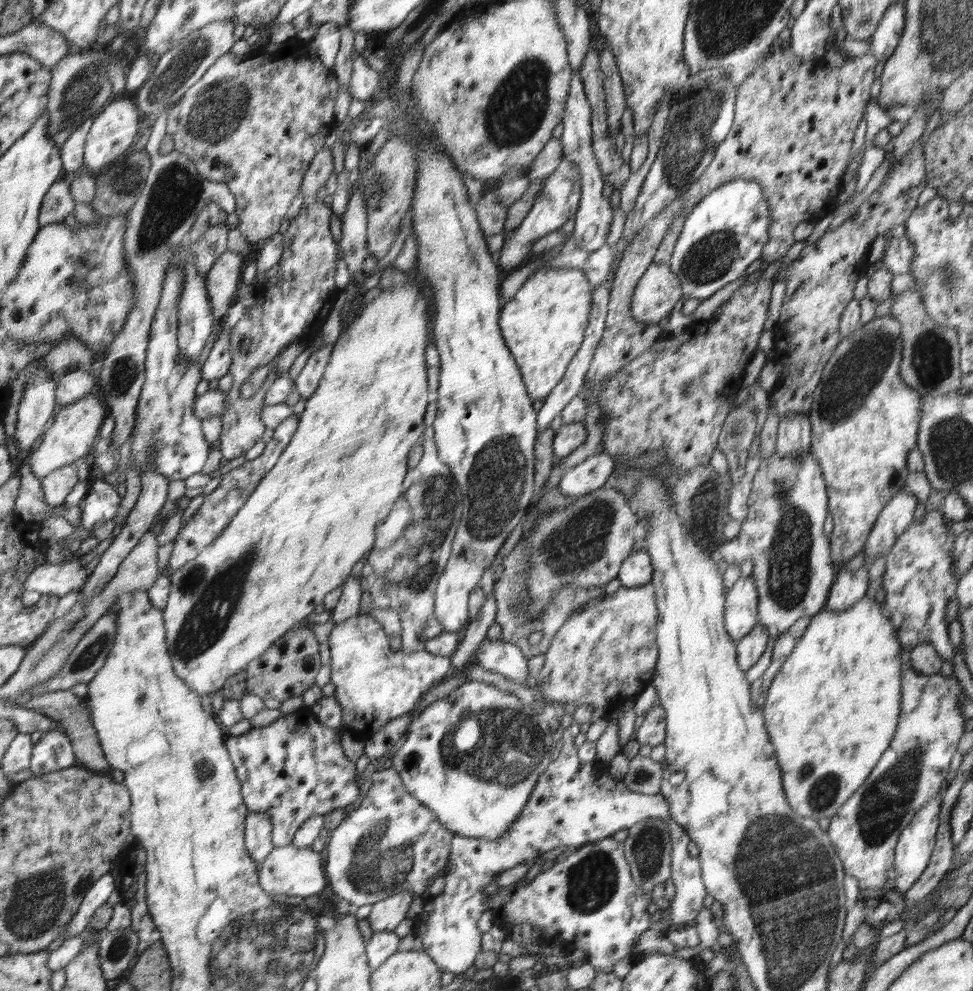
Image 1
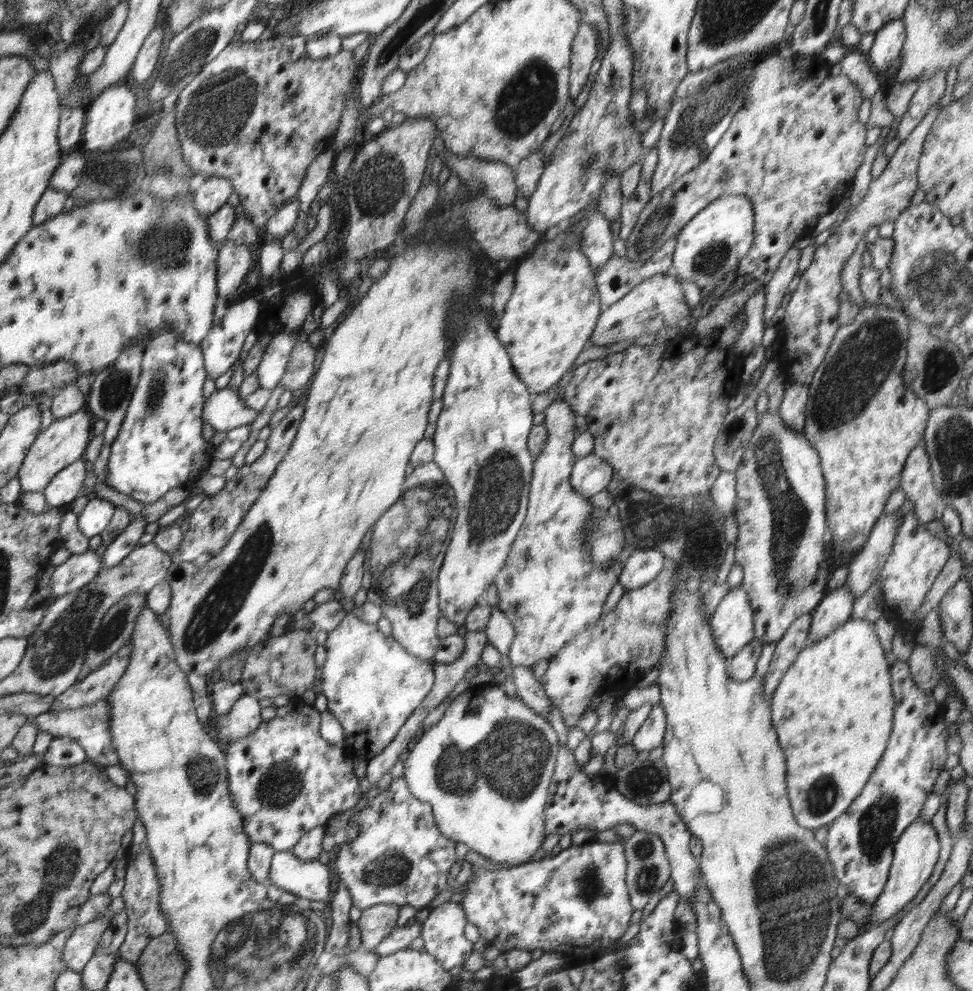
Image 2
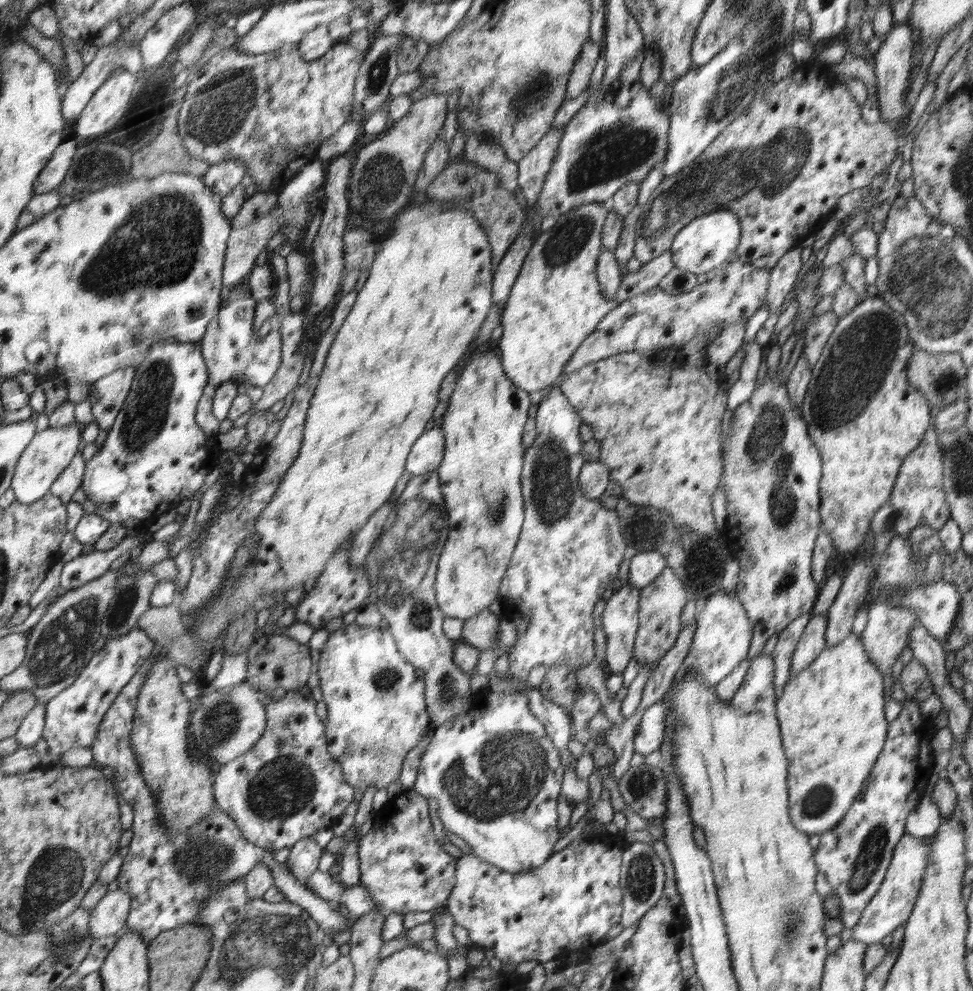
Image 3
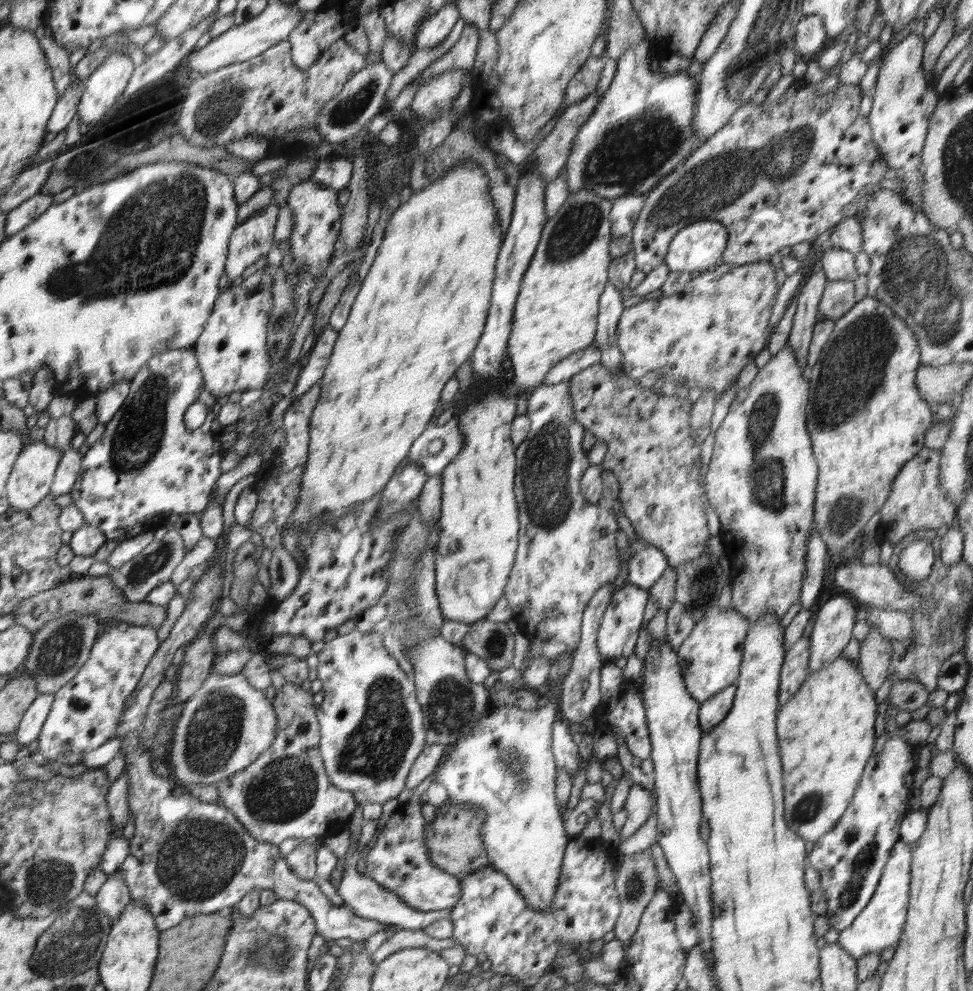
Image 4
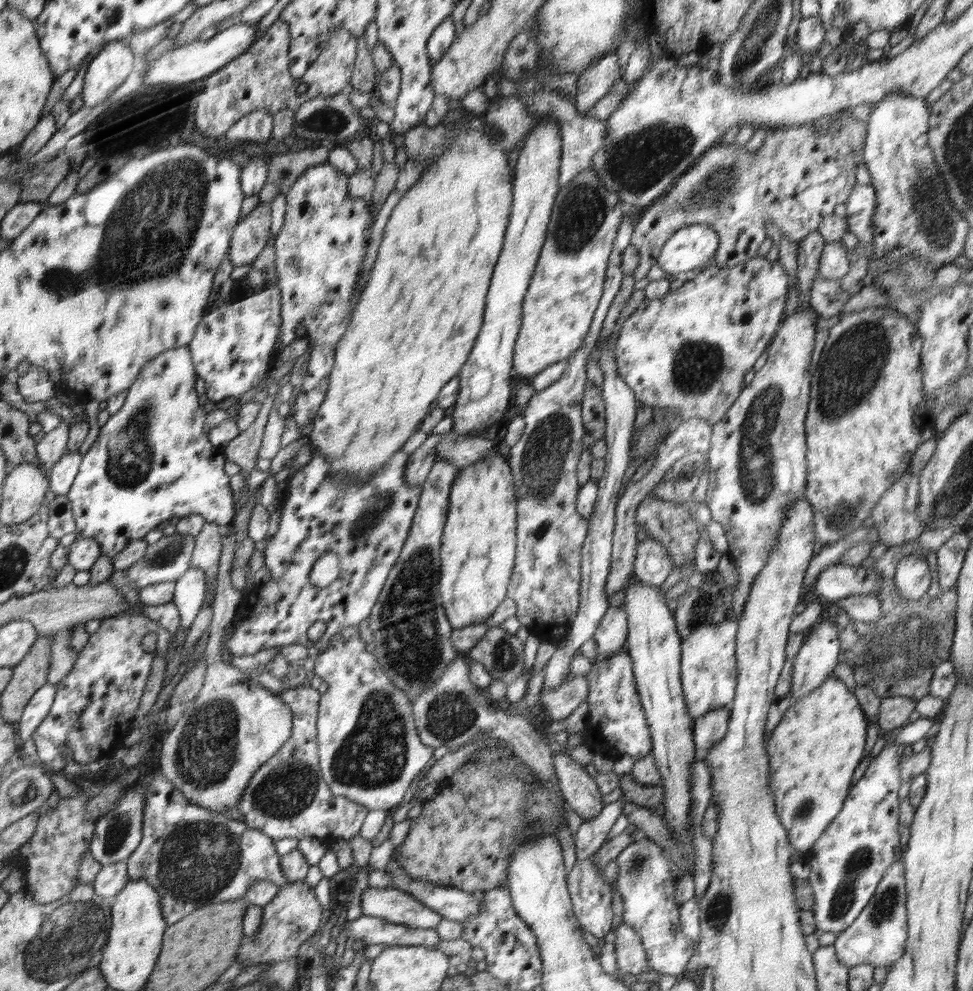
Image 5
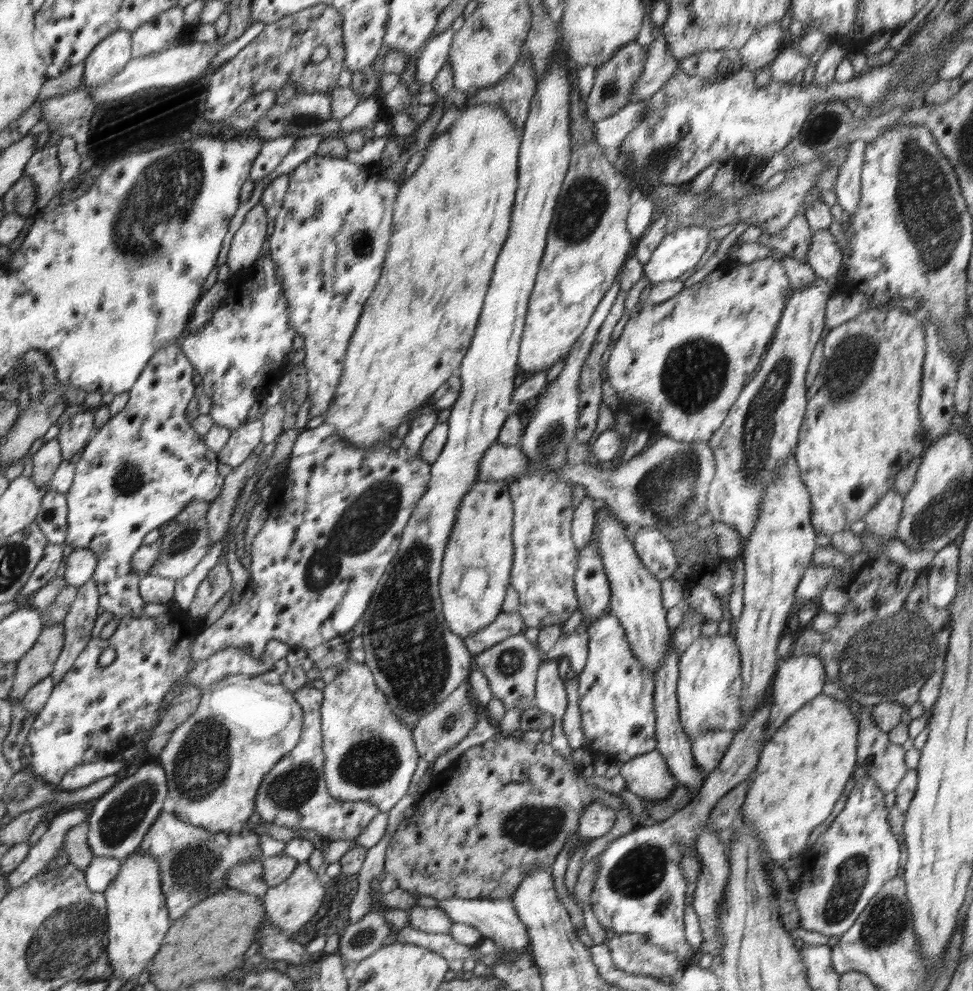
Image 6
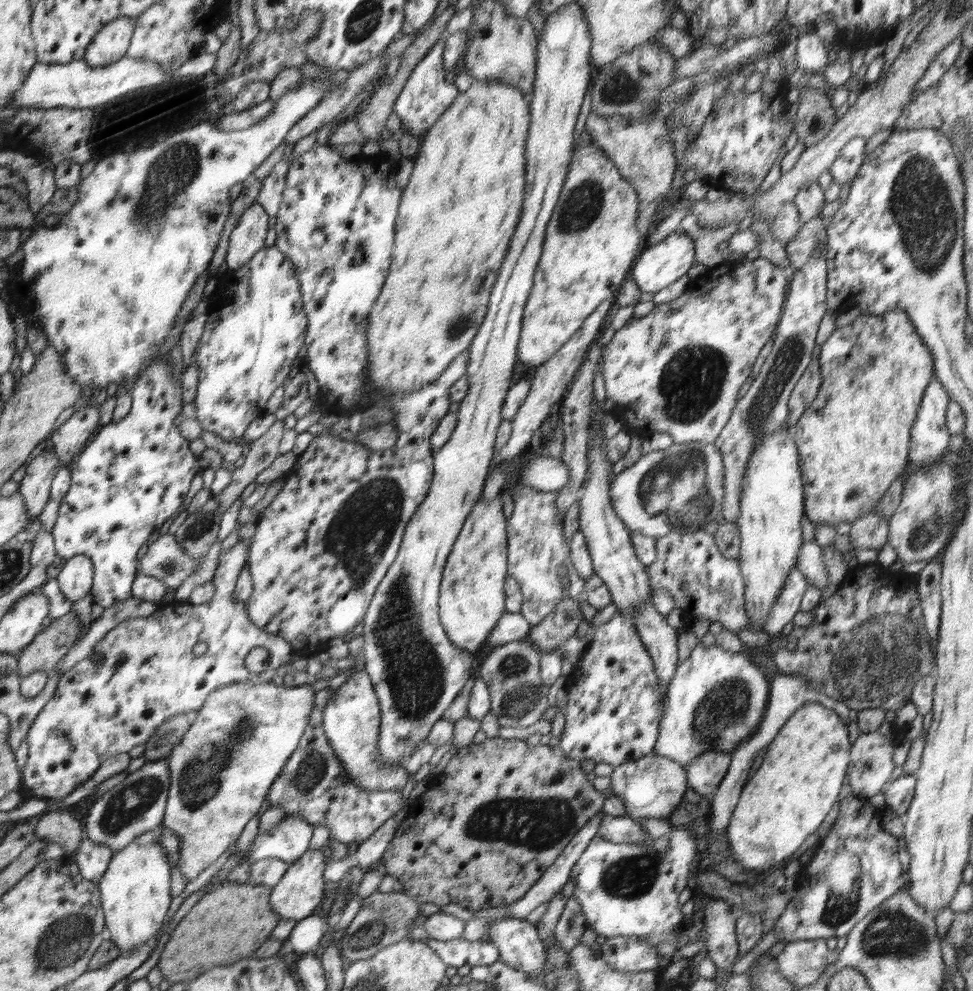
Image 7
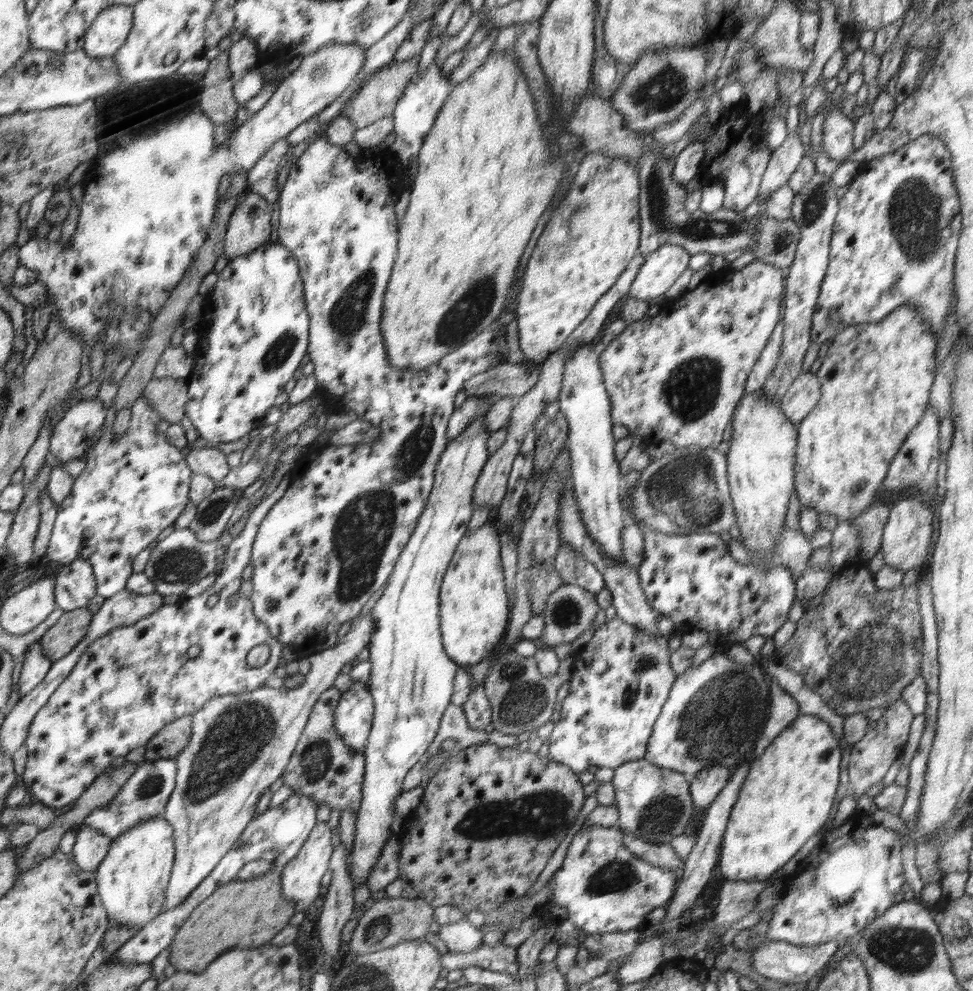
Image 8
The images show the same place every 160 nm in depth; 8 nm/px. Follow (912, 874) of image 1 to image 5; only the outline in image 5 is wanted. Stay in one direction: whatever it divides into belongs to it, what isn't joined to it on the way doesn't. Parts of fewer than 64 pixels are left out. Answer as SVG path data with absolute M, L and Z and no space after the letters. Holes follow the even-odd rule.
M897 859L888 867L870 902L864 906L856 920L846 930L836 934L833 945L840 964L849 966L851 969L864 962L874 968L889 970L904 954L907 943L907 892L904 863L903 859Z

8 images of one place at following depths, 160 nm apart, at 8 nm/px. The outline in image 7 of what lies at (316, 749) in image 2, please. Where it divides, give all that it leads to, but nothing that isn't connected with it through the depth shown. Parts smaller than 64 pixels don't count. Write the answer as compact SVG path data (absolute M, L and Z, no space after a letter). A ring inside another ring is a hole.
M325 688L315 692L315 706L307 724L307 731L286 768L276 778L267 800L271 805L282 807L286 815L298 815L311 825L327 826L329 836L338 842L360 844L370 838L391 816L409 806L409 803L402 800L401 792L360 790L354 782L346 780L349 778L347 771L332 750L322 728L322 712L331 700L333 691Z

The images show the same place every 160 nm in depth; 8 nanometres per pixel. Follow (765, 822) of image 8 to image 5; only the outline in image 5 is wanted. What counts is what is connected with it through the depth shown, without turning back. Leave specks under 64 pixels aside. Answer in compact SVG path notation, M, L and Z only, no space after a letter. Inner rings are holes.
M833 673L819 685L818 688L815 688L808 696L800 699L798 702L795 702L790 708L785 710L785 713L778 723L778 726L772 731L770 735L769 745L767 746L768 750L768 759L770 759L770 791L774 795L775 811L780 819L780 824L787 830L787 835L789 838L790 846L796 852L800 852L803 857L807 856L808 851L815 845L815 842L822 836L822 833L828 828L828 825L832 822L832 819L842 810L842 805L846 801L850 790L850 783L852 776L854 776L854 771L859 766L860 762L863 760L863 752L866 744L868 730L868 721L864 717L863 709L860 708L858 699L856 698L855 693L850 693L846 688L846 685L836 679Z

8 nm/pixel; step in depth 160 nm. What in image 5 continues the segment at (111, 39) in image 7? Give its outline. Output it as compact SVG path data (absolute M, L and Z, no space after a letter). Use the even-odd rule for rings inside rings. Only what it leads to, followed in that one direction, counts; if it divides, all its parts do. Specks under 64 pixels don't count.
M110 41L93 56L84 74L83 108L92 108L107 100L134 72L134 58L127 41Z

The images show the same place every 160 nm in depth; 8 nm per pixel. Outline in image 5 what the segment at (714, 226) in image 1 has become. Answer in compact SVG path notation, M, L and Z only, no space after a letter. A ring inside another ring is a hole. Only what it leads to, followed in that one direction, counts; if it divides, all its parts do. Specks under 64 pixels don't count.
M692 224L677 230L664 243L656 264L667 274L705 266L716 256L719 246L718 233L709 225Z

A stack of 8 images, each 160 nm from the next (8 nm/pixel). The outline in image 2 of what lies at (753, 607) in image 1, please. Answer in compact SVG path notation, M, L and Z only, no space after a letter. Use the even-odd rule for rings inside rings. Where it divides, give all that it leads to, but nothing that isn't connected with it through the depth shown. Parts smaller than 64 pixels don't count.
M742 586L728 592L716 606L709 627L716 648L726 659L736 656L754 639L753 616L750 599Z

